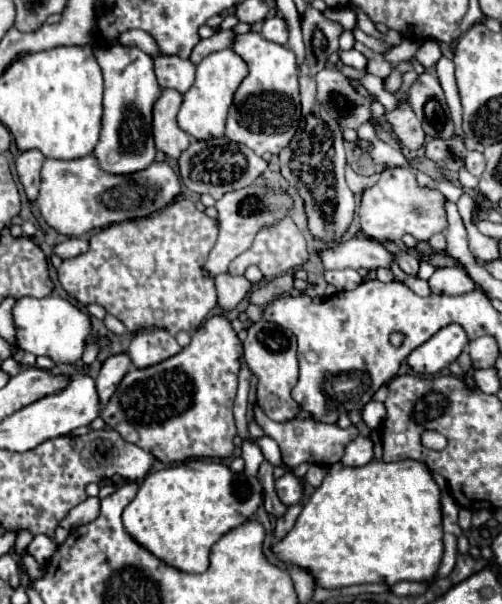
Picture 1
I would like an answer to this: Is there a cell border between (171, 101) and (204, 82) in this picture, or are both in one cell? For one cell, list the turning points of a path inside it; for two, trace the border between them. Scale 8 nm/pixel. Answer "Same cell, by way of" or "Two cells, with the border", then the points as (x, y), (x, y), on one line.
Two cells, with the border (183, 94), (183, 102), (177, 117), (178, 124), (193, 139)

